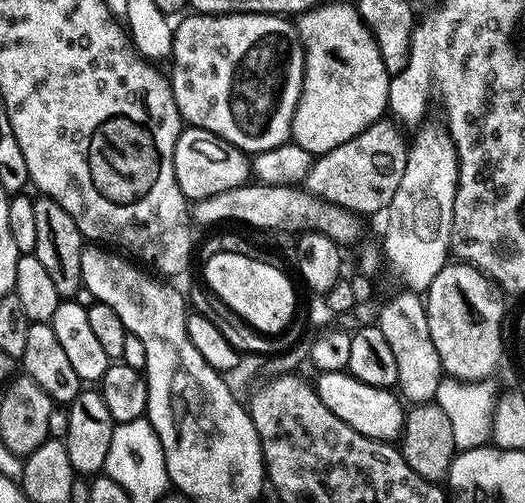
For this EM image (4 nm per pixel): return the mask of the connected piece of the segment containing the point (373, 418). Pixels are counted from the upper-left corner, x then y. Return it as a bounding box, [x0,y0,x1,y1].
[314,371,406,442]

